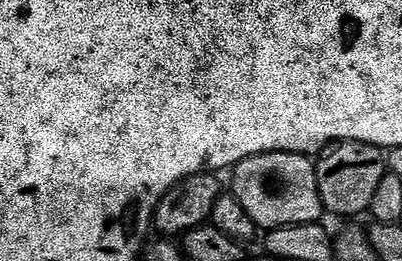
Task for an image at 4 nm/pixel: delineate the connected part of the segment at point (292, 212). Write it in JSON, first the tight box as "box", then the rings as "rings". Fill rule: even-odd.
{"box":[231,153,322,230],"rings":[[[264,153],[249,157],[233,166],[231,176],[232,196],[243,203],[243,211],[247,211],[247,215],[251,215],[251,219],[262,230],[288,225],[312,225],[322,220],[317,167],[304,153]]]}

